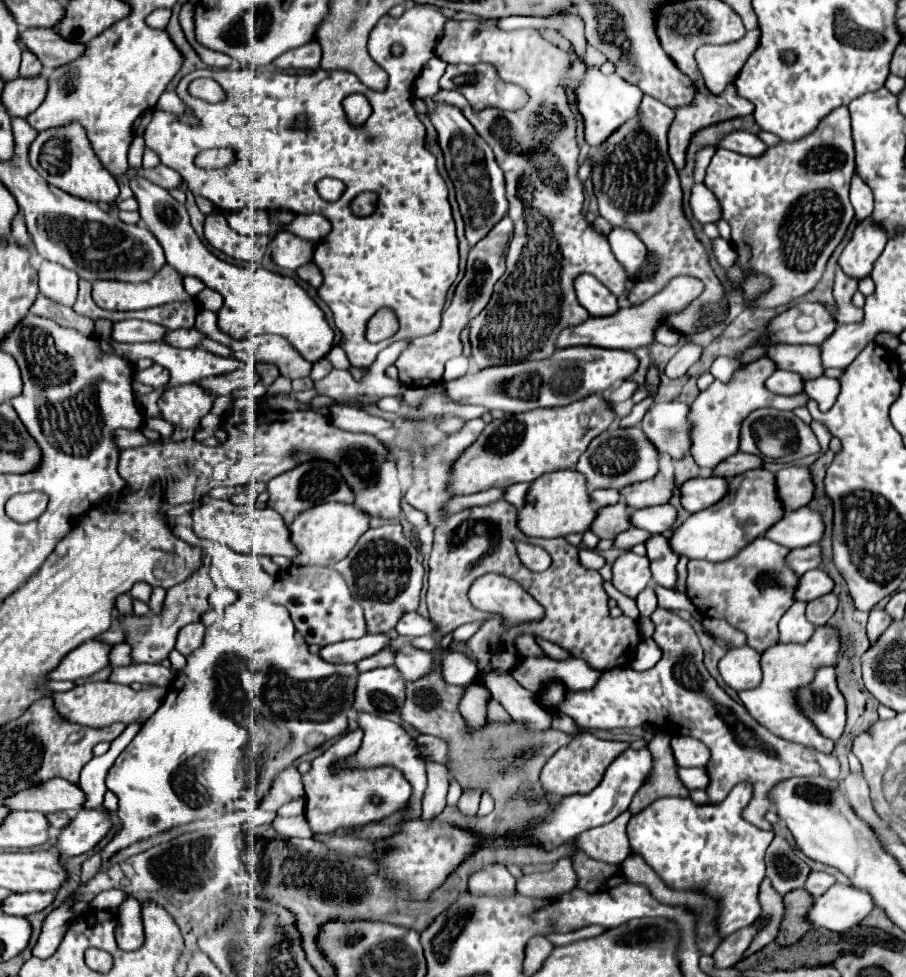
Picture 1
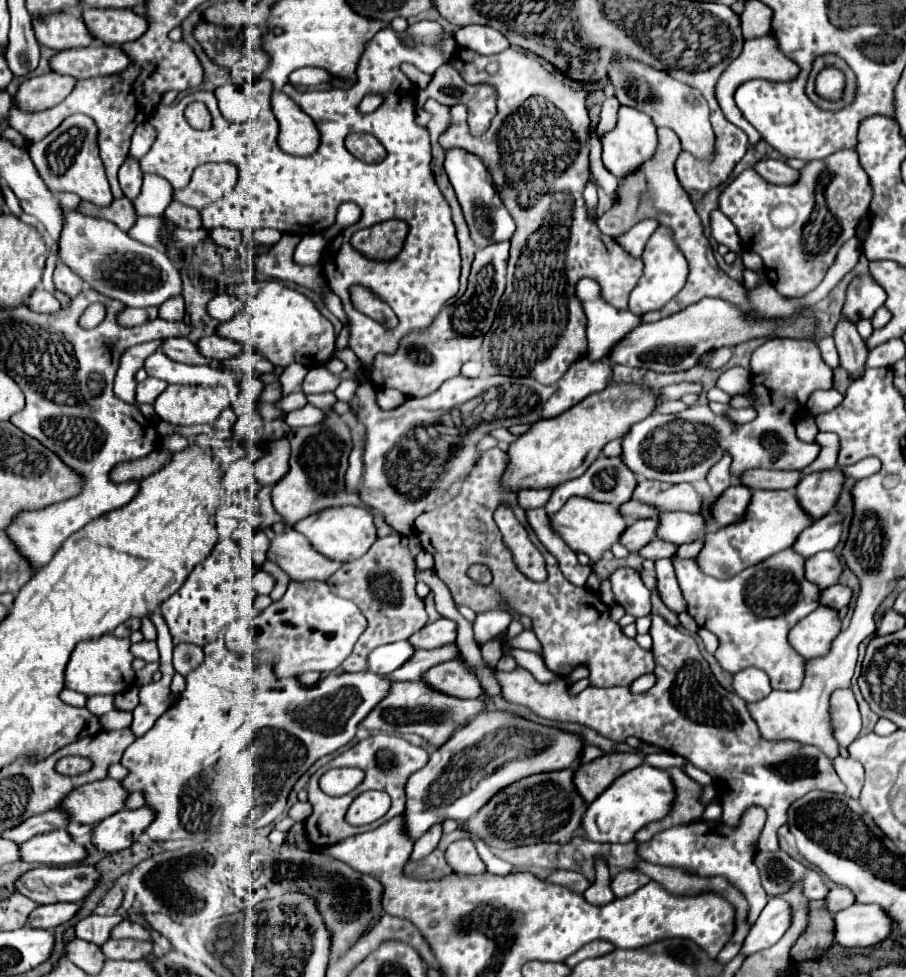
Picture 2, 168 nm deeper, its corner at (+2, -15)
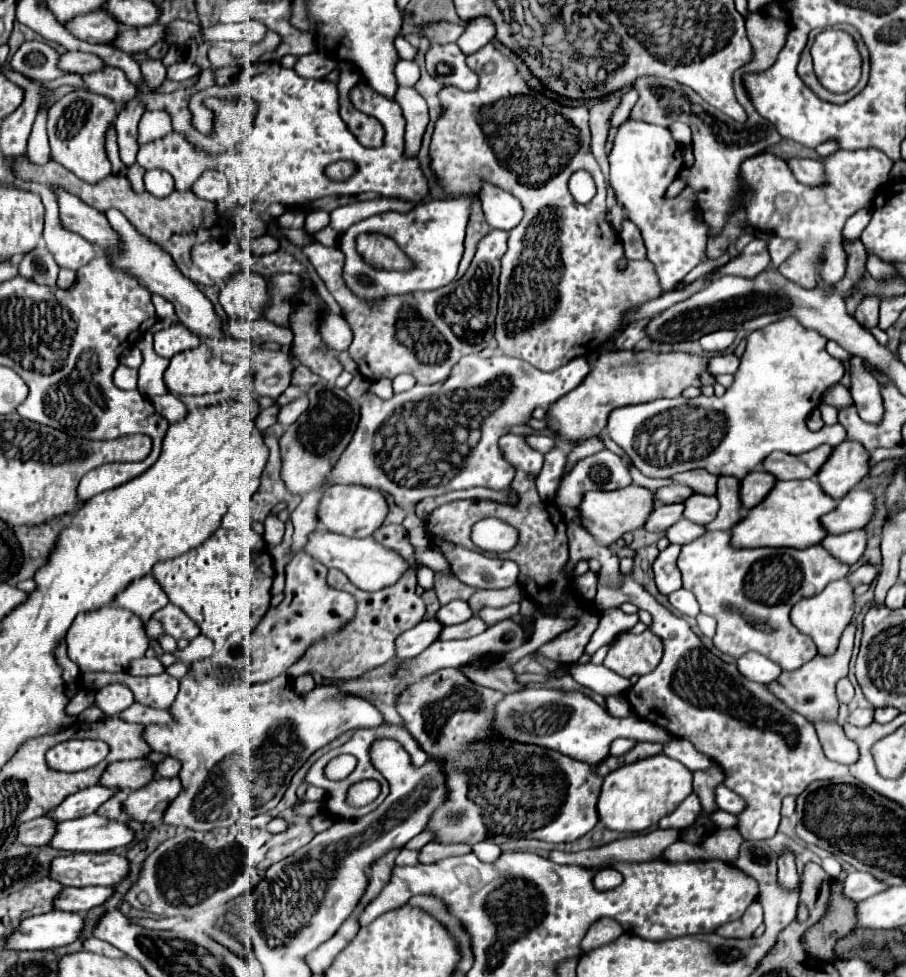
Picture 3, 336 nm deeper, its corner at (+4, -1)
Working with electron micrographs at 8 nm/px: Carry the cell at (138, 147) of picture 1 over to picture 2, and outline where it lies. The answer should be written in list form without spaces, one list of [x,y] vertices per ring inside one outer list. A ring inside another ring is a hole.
[[[141,123],[135,129],[131,149],[129,149],[129,157],[135,161],[141,161],[141,157],[151,149],[153,141],[155,141],[155,129],[149,123]]]

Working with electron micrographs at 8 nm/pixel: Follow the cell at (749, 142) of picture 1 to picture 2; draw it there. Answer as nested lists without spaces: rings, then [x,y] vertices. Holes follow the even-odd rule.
[[[761,159],[753,165],[753,169],[767,181],[775,183],[775,185],[787,185],[793,183],[795,177],[799,175],[797,169],[791,169],[785,161],[781,159]]]

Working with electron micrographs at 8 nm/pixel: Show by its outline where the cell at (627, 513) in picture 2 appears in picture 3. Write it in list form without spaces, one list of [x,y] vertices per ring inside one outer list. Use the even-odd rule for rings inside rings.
[[[669,485],[657,491],[657,501],[661,503],[683,503],[687,497],[691,497],[695,491],[687,485]]]

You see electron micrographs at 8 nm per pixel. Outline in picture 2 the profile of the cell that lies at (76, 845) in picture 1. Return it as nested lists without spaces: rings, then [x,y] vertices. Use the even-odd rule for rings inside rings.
[[[121,809],[93,827],[91,843],[101,853],[115,853],[127,849],[133,841],[137,841],[147,823],[151,823],[151,809]]]

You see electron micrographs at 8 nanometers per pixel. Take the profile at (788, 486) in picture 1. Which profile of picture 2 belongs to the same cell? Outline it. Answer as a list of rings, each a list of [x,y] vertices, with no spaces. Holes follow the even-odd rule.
[[[821,471],[803,475],[795,487],[795,497],[809,517],[819,519],[833,509],[843,479],[845,475],[841,471]]]

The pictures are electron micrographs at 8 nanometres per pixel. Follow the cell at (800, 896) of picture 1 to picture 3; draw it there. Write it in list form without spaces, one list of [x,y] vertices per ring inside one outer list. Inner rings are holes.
[[[839,881],[833,883],[831,889],[831,901],[829,901],[829,913],[823,921],[807,929],[803,937],[803,947],[809,955],[821,959],[821,961],[833,961],[835,959],[835,943],[851,933],[857,927],[857,903],[843,895],[843,885]],[[853,917],[853,927],[851,927]]]

